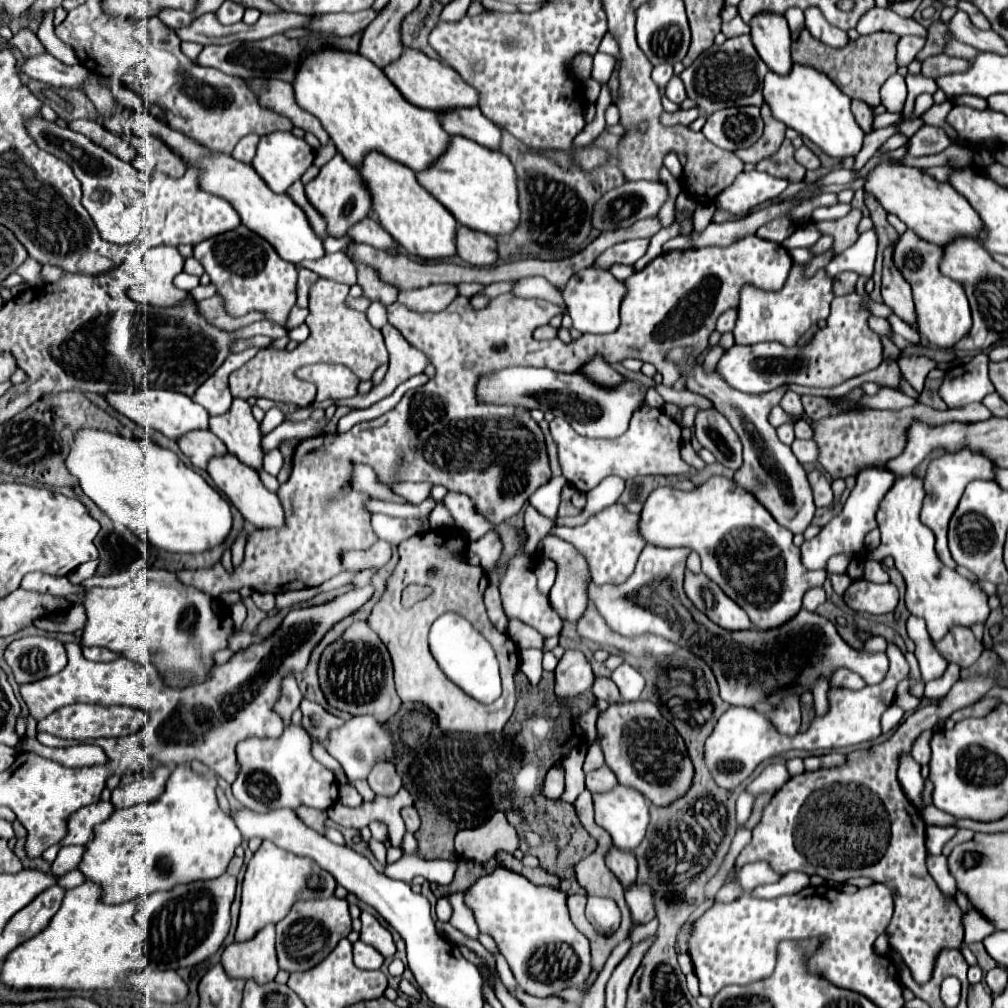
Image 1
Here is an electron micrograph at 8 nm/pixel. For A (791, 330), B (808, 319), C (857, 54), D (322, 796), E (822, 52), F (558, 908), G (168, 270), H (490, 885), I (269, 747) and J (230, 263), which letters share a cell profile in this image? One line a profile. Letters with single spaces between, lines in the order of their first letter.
A B
C E
D I
F H
G
J

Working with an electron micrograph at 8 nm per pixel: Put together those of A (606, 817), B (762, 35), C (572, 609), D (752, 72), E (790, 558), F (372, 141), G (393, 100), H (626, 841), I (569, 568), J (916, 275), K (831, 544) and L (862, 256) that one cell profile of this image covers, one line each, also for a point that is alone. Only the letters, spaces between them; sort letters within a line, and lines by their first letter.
A H
B
C I
D
E
F G
J
K
L

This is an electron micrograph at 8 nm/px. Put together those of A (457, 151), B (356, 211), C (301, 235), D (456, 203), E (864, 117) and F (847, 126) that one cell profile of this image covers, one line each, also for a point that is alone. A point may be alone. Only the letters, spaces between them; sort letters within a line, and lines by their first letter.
A D
B
C
E
F

